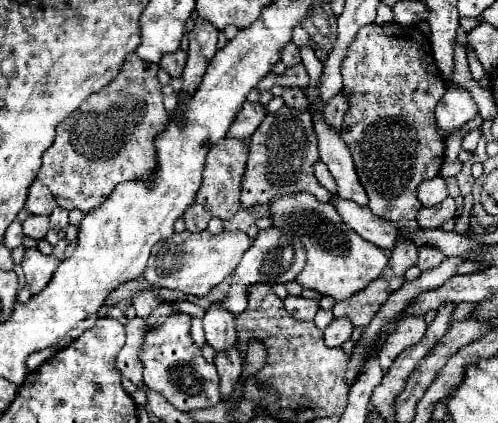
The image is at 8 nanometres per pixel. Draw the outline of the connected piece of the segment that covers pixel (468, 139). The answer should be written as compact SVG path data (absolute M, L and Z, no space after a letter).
M474 130L469 132L462 140L461 148L467 151L475 151L478 141L481 137L481 130Z

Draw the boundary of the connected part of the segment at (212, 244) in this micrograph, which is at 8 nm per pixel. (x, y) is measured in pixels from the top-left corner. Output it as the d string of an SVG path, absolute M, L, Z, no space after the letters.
M182 231L178 233L178 239L166 239L160 241L151 250L151 255L144 271L144 279L154 285L154 287L166 287L166 289L174 289L174 291L182 291L188 295L206 295L214 285L218 285L226 275L230 275L236 265L240 263L244 251L252 245L252 241L248 239L246 233L218 233L212 235L210 231L200 231L200 233L190 233L190 231Z

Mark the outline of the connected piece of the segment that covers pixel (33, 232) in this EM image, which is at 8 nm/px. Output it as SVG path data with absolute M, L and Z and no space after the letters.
M28 215L28 219L22 223L24 235L32 239L42 239L48 233L48 223L50 223L48 215Z

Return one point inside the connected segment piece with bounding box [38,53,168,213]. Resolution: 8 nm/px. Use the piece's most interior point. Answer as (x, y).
(108, 139)

